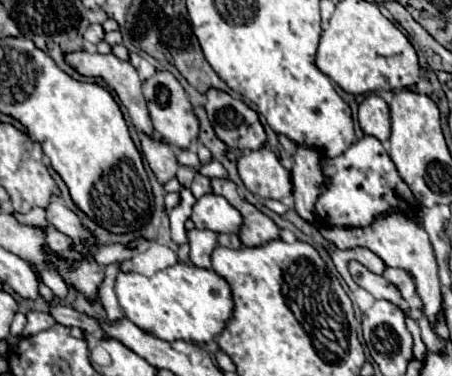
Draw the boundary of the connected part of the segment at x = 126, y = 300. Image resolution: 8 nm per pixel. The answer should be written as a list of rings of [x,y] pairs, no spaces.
[[[177,263],[153,277],[119,273],[115,293],[129,321],[165,341],[183,339],[199,345],[211,343],[221,335],[221,329],[229,323],[229,313],[233,313],[233,293],[229,293],[225,279],[217,277],[213,269],[201,269],[191,263]]]

